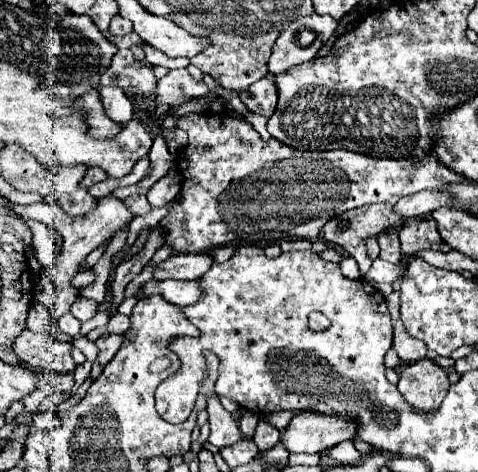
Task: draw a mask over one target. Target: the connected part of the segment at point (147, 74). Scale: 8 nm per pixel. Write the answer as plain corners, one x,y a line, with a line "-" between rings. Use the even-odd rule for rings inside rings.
119,49
111,61
111,65
103,71
101,87
109,85
109,87
139,87
145,93
153,93
157,87
157,79
153,75
151,69
147,69
145,65
141,65
133,53
129,49

